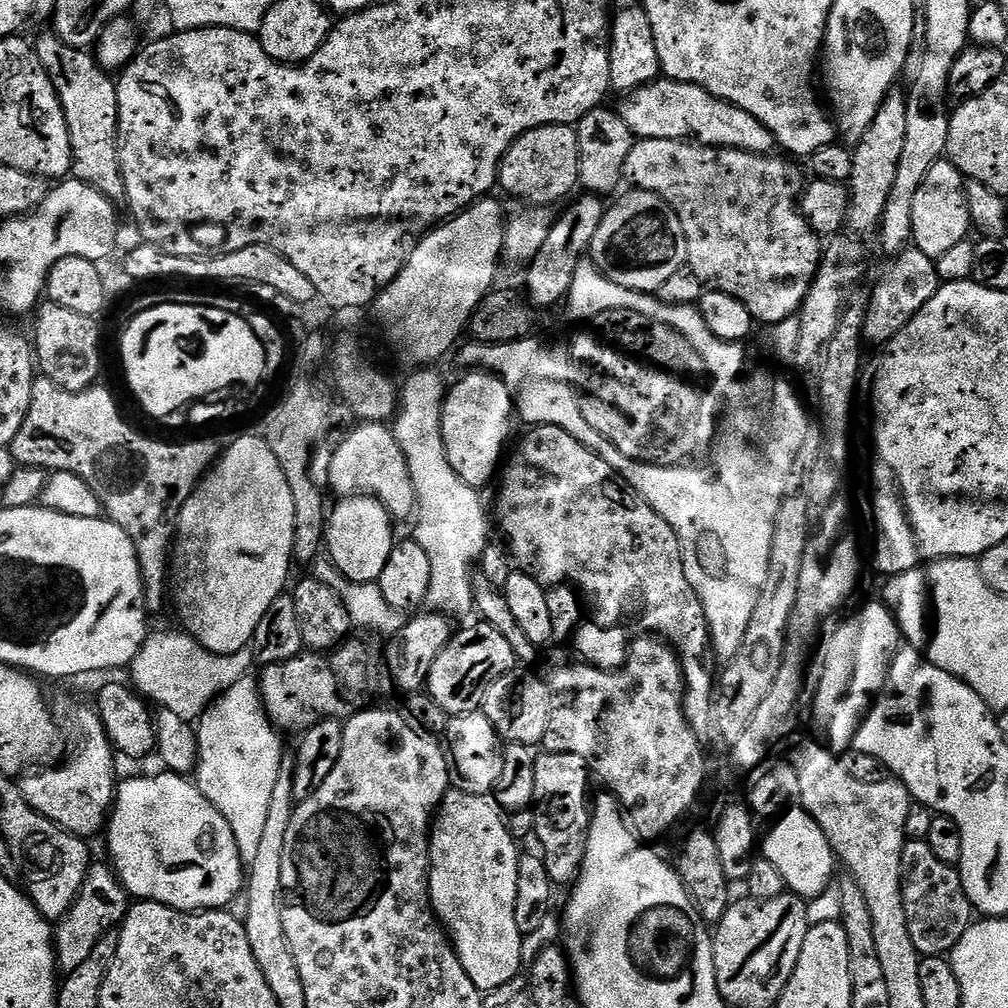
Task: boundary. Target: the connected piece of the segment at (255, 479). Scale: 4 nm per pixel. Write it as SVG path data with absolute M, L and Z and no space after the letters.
M263 435L240 436L229 448L223 449L216 463L208 469L203 480L197 484L190 498L182 507L174 520L174 551L170 556L170 592L176 595L176 612L184 623L183 631L197 640L206 650L218 655L230 655L235 651L249 647L252 635L258 630L258 622L262 622L262 614L274 606L274 602L285 593L286 582L290 574L290 566L294 564L296 543L296 518L294 514L294 498L286 476L282 472L281 463L270 450Z

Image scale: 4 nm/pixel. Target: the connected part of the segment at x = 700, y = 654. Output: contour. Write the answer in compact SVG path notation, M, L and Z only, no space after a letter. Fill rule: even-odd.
M545 424L533 427L529 432L532 433L517 446L512 461L510 461L511 456L507 461L507 464L509 463L508 469L506 469L506 464L498 480L500 489L496 492L494 524L495 527L496 524L500 527L500 532L504 535L505 542L503 541L503 543L506 545L511 563L519 571L529 572L531 576L535 576L539 584L545 586L570 584L573 588L580 589L581 592L591 597L594 604L594 599L596 599L595 607L599 611L614 614L614 618L618 618L625 625L633 626L632 624L637 624L641 633L659 636L661 640L671 644L676 649L676 655L679 656L680 665L684 671L684 713L690 722L690 726L696 731L696 735L701 738L707 737L707 732L711 733L714 728L714 697L718 691L718 680L714 672L712 676L712 660L714 661L712 635L708 632L708 619L704 616L702 602L698 598L694 586L690 586L690 578L686 578L684 552L680 548L680 540L676 537L676 532L638 493L632 490L632 487L614 470L614 466L602 462L602 458L598 458L598 454L594 454L594 450L582 446L582 442L578 442L578 438L566 434L566 430L562 430L558 426L546 426Z

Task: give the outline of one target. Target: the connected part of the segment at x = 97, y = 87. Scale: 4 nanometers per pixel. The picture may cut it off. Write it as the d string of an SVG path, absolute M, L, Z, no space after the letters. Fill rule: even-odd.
M45 30L37 40L34 40L34 51L36 56L42 62L42 66L46 70L46 74L50 78L50 82L56 88L58 98L62 102L62 110L66 114L66 126L70 130L70 146L72 147L72 170L71 175L75 179L81 180L84 184L89 184L92 188L98 189L106 199L113 202L124 200L124 179L122 178L122 170L120 169L120 139L118 138L118 94L116 93L116 80L113 79L104 67L100 65L99 59L91 51L75 48L74 46L66 46L66 42L62 42L56 37L56 33L51 30Z

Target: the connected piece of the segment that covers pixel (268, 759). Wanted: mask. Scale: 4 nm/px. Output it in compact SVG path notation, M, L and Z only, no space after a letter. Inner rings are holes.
M247 675L234 686L230 686L201 713L194 729L199 752L199 760L194 771L194 783L200 789L200 793L212 803L214 810L218 810L222 818L226 818L234 834L234 842L240 852L241 860L250 862L258 855L258 845L262 838L262 830L266 826L266 813L274 791L274 782L278 782L280 763L286 759L286 752L280 745L281 733L264 711L264 699L260 696L259 679Z

